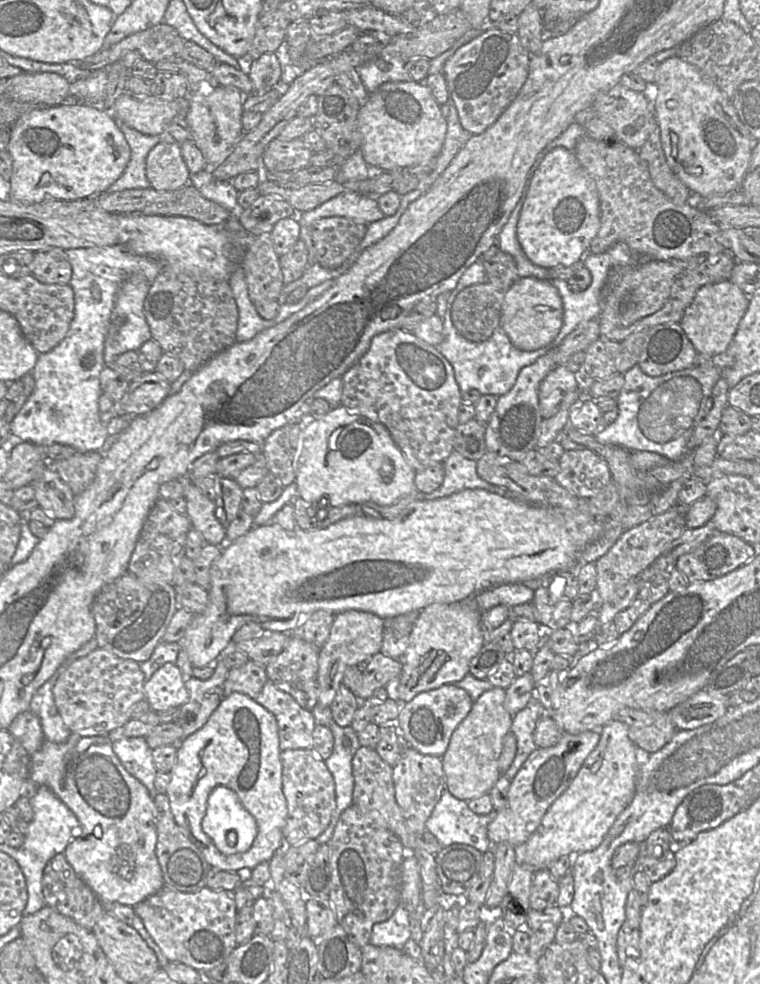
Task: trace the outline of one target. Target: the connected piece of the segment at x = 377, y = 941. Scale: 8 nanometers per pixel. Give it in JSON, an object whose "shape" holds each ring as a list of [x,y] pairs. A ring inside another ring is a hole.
{"shape":[[[400,904],[388,920],[373,926],[369,944],[404,951],[405,944],[411,939],[410,918]]]}

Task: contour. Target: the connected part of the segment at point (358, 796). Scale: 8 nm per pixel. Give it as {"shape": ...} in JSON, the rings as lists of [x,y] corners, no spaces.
{"shape":[[[361,746],[353,756],[352,770],[354,777],[352,805],[357,806],[361,811],[377,810],[387,822],[389,829],[400,839],[407,853],[413,853],[416,848],[423,848],[436,855],[442,849],[437,838],[429,831],[424,831],[421,836],[415,836],[409,830],[396,802],[393,769],[375,749]]]}

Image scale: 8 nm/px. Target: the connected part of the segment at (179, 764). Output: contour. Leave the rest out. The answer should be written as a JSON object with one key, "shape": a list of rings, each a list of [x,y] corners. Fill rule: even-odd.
{"shape":[[[234,692],[224,696],[208,721],[199,730],[182,739],[177,745],[176,761],[169,772],[170,782],[166,795],[170,810],[183,834],[195,844],[212,869],[247,874],[261,862],[269,862],[275,852],[285,848],[283,828],[287,817],[287,802],[282,790],[282,763],[280,760],[278,725],[275,716],[249,696]],[[218,786],[233,791],[242,806],[255,818],[257,835],[252,846],[242,853],[222,854],[203,832],[201,822],[206,813],[210,793]]]}

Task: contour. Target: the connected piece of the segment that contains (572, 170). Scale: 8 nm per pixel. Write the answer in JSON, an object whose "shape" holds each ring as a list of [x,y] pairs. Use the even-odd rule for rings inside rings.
{"shape":[[[554,148],[534,171],[519,214],[516,233],[522,250],[533,264],[547,269],[581,264],[599,227],[600,207],[595,181],[580,165],[574,151]]]}

